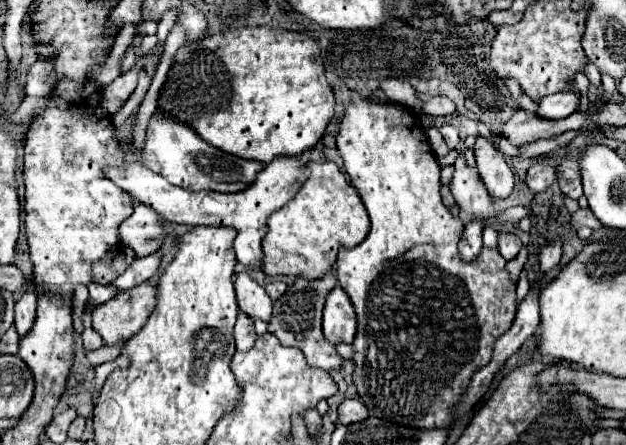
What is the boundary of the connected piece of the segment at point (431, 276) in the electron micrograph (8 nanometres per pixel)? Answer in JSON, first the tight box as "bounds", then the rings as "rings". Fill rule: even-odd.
{"bounds":[337,97,517,429],"rings":[[[355,97],[351,101],[351,105],[347,107],[347,115],[341,123],[341,131],[337,135],[337,149],[345,161],[345,171],[351,177],[351,183],[355,185],[355,189],[359,191],[359,197],[369,213],[371,219],[371,231],[367,235],[367,239],[363,243],[359,243],[353,249],[339,249],[339,257],[337,257],[337,281],[343,287],[343,291],[349,295],[355,315],[357,315],[357,333],[353,339],[353,383],[357,387],[357,393],[361,397],[361,401],[365,403],[365,407],[369,409],[369,413],[373,417],[379,417],[383,421],[391,421],[397,423],[401,427],[413,427],[413,429],[445,429],[451,425],[453,421],[453,411],[457,407],[457,401],[465,395],[465,391],[469,389],[469,381],[471,375],[485,367],[491,361],[493,355],[493,347],[497,337],[501,337],[511,325],[513,325],[513,317],[517,311],[517,295],[515,295],[515,281],[511,279],[509,271],[505,269],[505,259],[499,255],[497,249],[483,247],[481,253],[471,263],[463,261],[459,251],[457,251],[457,243],[463,235],[463,221],[459,217],[453,217],[451,211],[443,205],[441,201],[441,181],[439,181],[439,163],[435,161],[435,155],[429,147],[425,129],[419,121],[419,117],[403,105],[391,105],[391,103],[371,103],[367,99],[359,99]]]}

